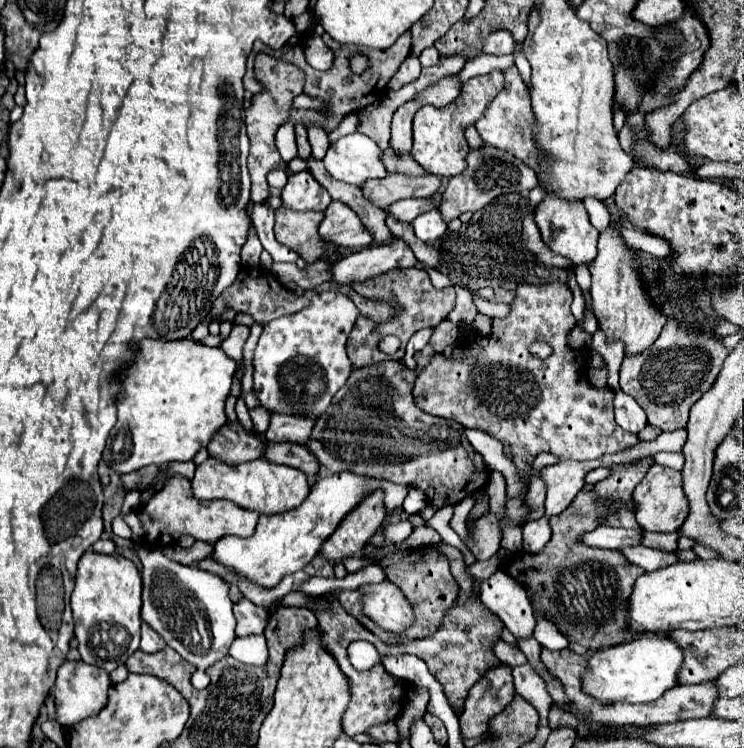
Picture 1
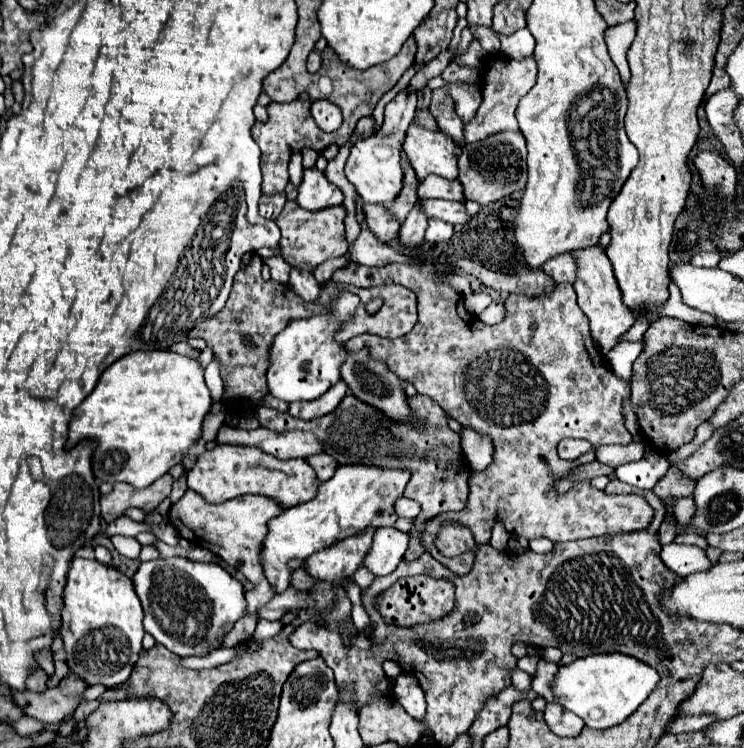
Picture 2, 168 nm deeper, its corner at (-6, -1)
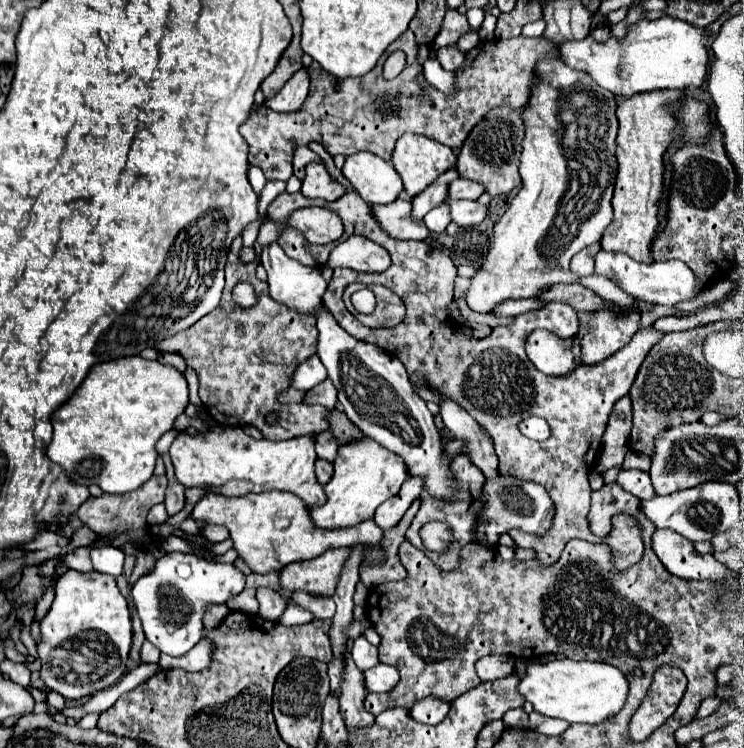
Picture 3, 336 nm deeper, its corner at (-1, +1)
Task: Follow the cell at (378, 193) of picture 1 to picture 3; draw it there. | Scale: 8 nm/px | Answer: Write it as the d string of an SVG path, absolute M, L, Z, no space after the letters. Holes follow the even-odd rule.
M457 178L449 184L449 192L447 198L465 198L465 200L477 200L483 194L483 186L473 182L473 180L465 180L465 178Z

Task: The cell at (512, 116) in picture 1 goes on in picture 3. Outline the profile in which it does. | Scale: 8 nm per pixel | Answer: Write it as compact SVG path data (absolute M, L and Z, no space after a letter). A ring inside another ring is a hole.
M407 30L401 34L401 38L397 38L397 42L393 42L393 46L389 46L389 50L381 56L381 62L377 62L377 66L361 78L339 80L333 78L333 74L325 74L325 70L313 62L309 66L309 76L311 84L317 84L313 86L317 92L305 100L301 110L281 114L267 106L259 106L259 110L251 114L249 120L239 128L241 136L249 144L249 162L261 168L267 180L289 180L293 160L293 174L303 180L305 166L311 162L321 162L321 158L307 148L311 142L321 142L329 154L341 156L367 148L385 160L391 158L397 138L405 132L429 136L449 148L461 148L473 126L481 122L491 108L509 106L511 110L517 110L525 106L535 64L543 54L553 54L553 44L543 36L517 36L511 40L479 42L471 52L467 52L463 68L457 70L459 92L453 96L441 94L423 80L423 70L417 64L417 50L419 46L415 36L411 30ZM395 50L403 50L407 54L407 66L395 80L385 82L383 62Z

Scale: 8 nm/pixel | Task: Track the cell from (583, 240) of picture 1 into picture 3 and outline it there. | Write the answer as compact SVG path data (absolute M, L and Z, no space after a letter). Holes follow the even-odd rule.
M603 306L593 314L577 312L581 364L595 364L623 348L639 330L639 314L623 314L617 306Z

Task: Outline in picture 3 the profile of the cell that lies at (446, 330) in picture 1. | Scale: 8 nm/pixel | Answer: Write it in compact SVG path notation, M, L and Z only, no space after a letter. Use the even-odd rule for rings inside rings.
M323 380L321 384L317 384L315 388L307 390L305 392L305 398L303 398L305 404L319 404L319 406L325 406L325 408L335 408L337 406L337 390L335 386L331 384L331 380Z

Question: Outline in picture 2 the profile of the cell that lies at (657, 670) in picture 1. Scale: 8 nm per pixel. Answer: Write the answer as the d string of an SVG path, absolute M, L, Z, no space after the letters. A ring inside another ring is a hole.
M592 654L560 666L552 680L554 702L574 712L588 728L606 730L622 724L656 688L660 676L654 668L622 654Z

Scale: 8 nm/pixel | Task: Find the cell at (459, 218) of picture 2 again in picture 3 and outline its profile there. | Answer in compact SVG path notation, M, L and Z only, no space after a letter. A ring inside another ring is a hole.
M449 200L449 212L451 212L451 220L457 226L477 226L479 222L483 222L487 208L479 202L471 202L471 200Z

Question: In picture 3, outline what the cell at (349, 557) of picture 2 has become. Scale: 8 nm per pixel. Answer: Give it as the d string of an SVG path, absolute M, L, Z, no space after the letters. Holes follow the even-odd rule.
M329 548L315 560L303 560L289 564L281 570L283 590L305 590L319 596L333 596L337 578L349 558L351 548Z

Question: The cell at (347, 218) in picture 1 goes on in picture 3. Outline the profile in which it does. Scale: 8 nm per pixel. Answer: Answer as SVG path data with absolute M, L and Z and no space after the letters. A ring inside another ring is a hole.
M397 198L385 206L371 206L371 214L391 238L397 240L425 240L429 230L423 222L415 222L409 216L411 202L407 198Z

